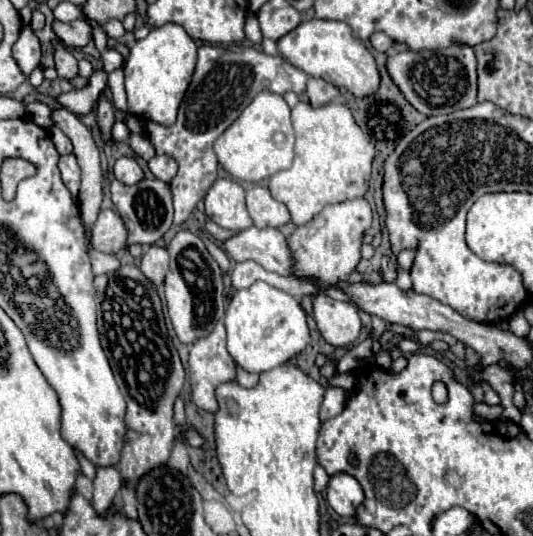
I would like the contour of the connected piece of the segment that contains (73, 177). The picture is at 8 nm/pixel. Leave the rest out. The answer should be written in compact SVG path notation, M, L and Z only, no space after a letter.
M66 154L60 156L58 168L62 172L62 182L66 184L66 188L72 192L74 198L78 198L78 190L80 190L80 166L76 162L74 154Z

